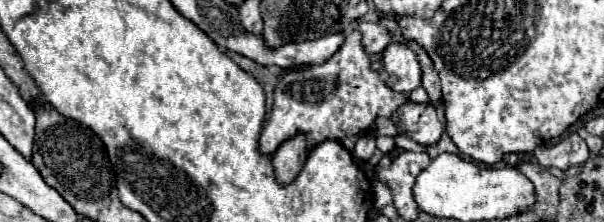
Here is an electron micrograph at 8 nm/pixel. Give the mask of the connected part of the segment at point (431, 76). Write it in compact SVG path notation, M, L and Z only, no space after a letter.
M408 42L408 46L418 54L418 60L420 60L420 66L422 66L422 86L424 90L428 92L428 98L430 98L430 104L438 104L442 100L442 90L440 90L440 78L438 78L438 72L432 64L432 60L428 58L428 54L416 44L416 42Z

